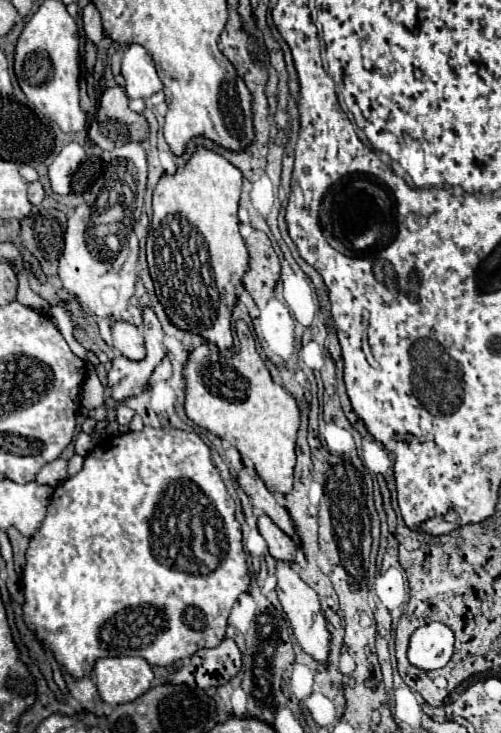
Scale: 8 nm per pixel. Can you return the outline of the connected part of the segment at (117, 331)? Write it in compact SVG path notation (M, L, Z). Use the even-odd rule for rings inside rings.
M114 321L112 323L112 339L114 347L128 359L144 359L144 335L142 331L128 323L128 321Z

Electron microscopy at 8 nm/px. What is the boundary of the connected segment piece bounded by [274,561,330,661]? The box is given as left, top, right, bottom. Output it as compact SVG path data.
M276 561L276 579L278 579L278 585L276 585L276 593L278 593L278 599L290 619L290 625L292 625L292 631L300 643L300 647L312 655L314 659L318 661L326 661L326 655L328 655L328 647L330 647L330 633L326 629L326 619L320 611L320 601L318 601L318 595L312 587L308 587L290 567L290 563L286 561Z

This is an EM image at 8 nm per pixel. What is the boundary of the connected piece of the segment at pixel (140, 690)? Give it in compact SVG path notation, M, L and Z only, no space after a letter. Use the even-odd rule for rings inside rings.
M102 657L94 665L94 677L102 701L112 707L138 699L154 683L152 667L142 657Z

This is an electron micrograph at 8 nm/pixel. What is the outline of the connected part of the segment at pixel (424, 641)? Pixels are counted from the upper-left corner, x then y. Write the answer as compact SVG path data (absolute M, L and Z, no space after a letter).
M428 623L418 627L408 645L408 661L422 669L432 671L444 667L454 651L454 633L444 623Z

